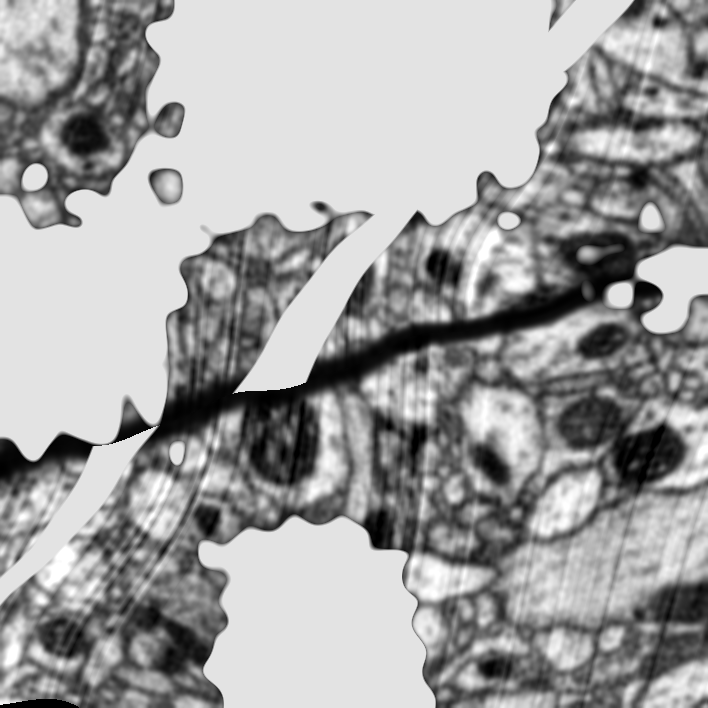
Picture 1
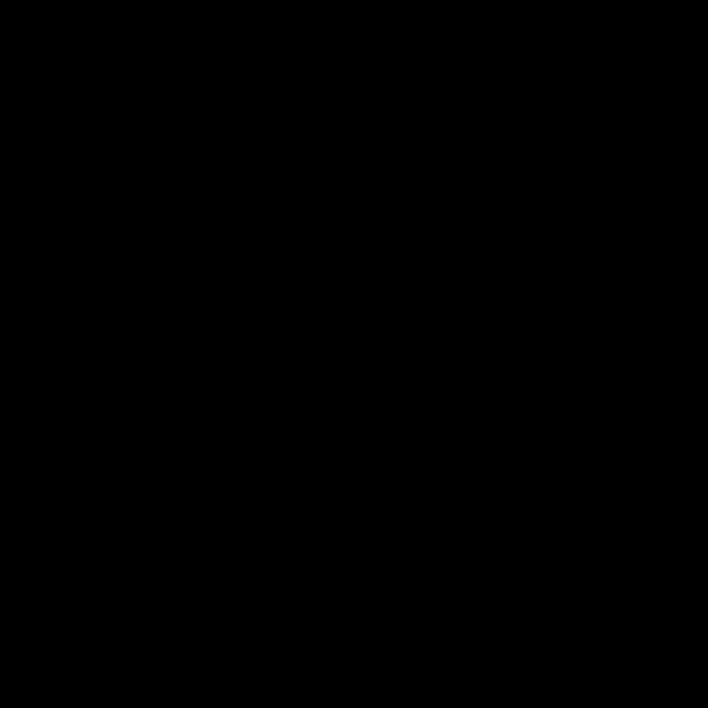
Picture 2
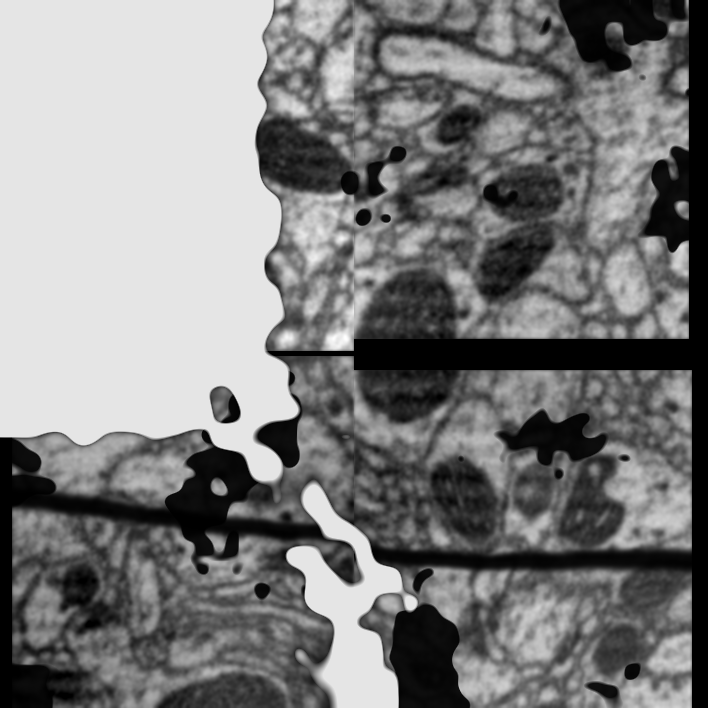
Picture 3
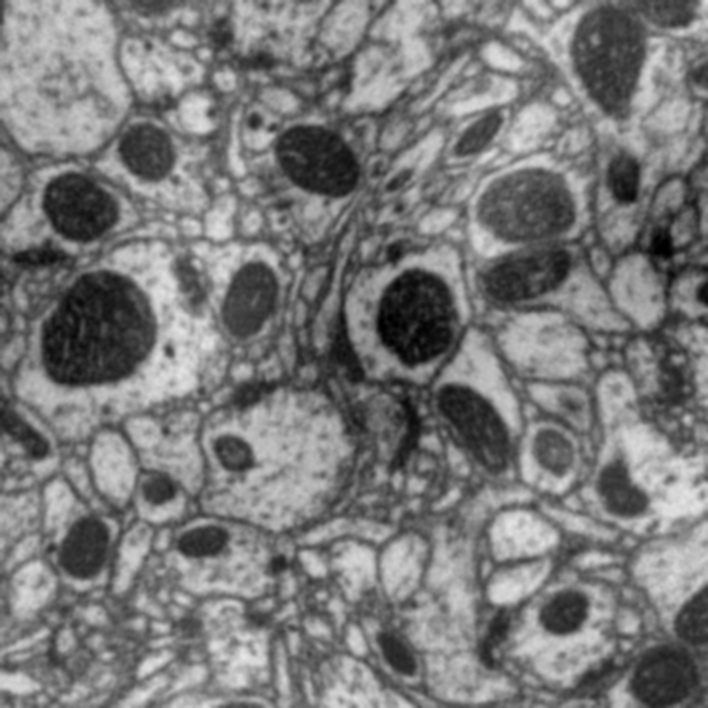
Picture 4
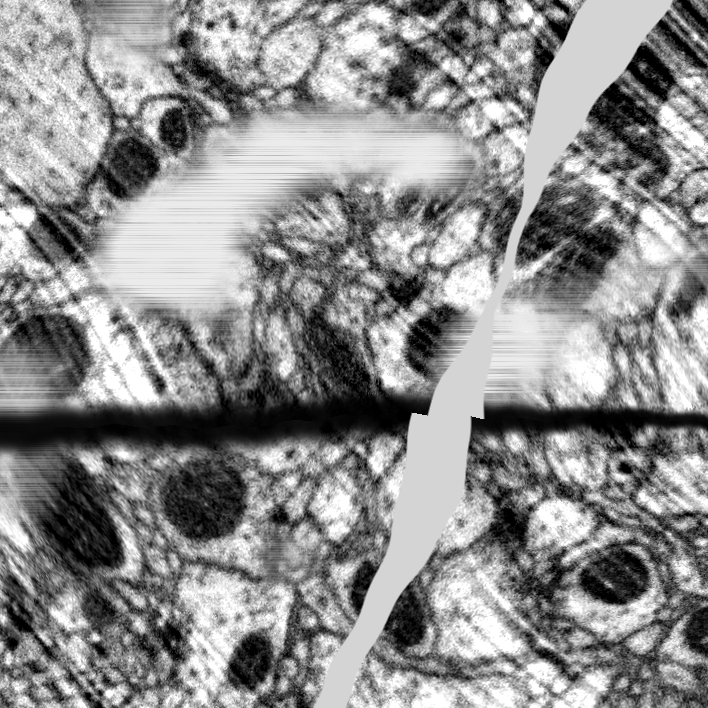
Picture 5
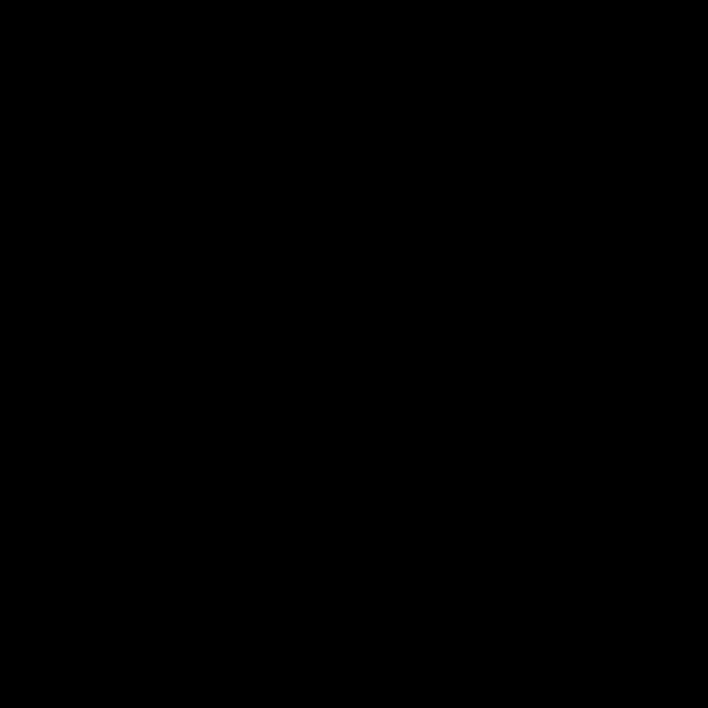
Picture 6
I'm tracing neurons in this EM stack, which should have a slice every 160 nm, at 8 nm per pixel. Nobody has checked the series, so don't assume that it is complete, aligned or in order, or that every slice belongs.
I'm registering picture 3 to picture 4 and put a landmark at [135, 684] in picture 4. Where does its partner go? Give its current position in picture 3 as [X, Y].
[155, 670]

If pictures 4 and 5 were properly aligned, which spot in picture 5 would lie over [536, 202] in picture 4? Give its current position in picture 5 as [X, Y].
[555, 208]

